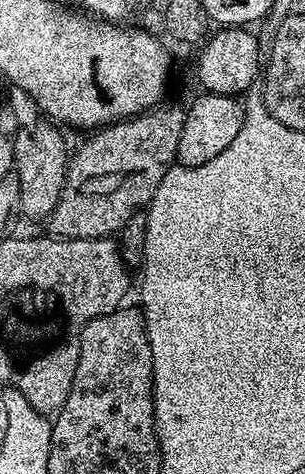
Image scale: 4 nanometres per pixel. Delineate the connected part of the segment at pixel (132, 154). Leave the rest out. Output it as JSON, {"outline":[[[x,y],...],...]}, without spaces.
{"outline":[[[162,104],[133,118],[101,127],[89,142],[80,146],[80,151],[71,155],[64,175],[64,187],[58,204],[54,208],[50,225],[51,233],[58,238],[104,238],[123,230],[130,216],[152,201],[154,192],[163,176],[175,163],[179,137],[185,123],[187,111],[181,107]]]}

